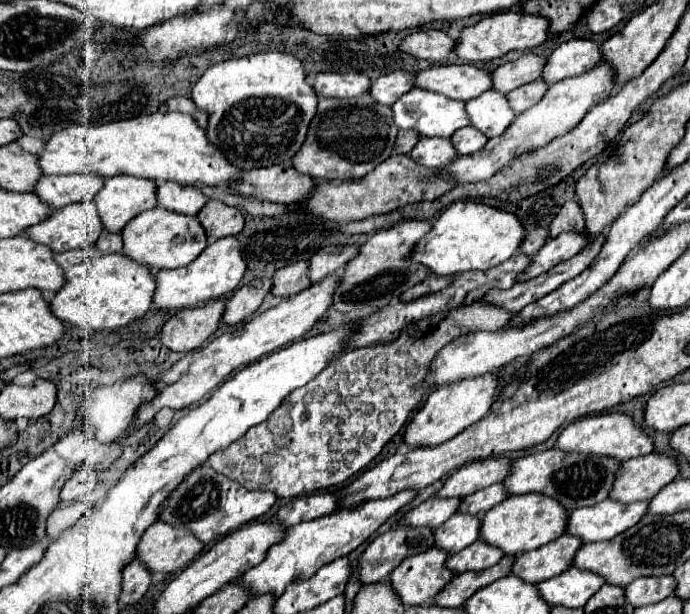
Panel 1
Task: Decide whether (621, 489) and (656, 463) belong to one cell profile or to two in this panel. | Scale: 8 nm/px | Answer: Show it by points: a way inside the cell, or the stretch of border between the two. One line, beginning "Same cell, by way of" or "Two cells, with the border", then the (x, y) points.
Same cell, by way of (637, 477)

